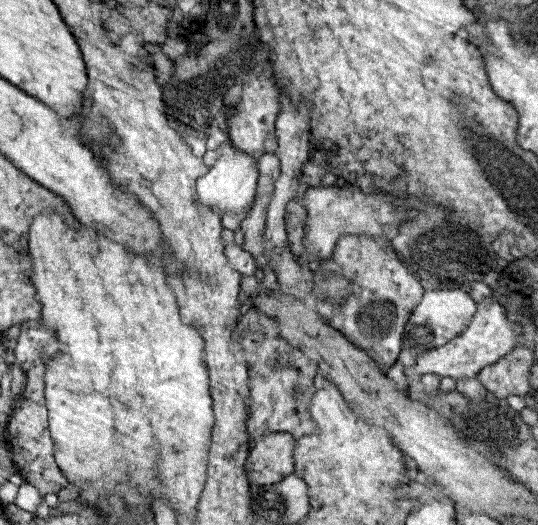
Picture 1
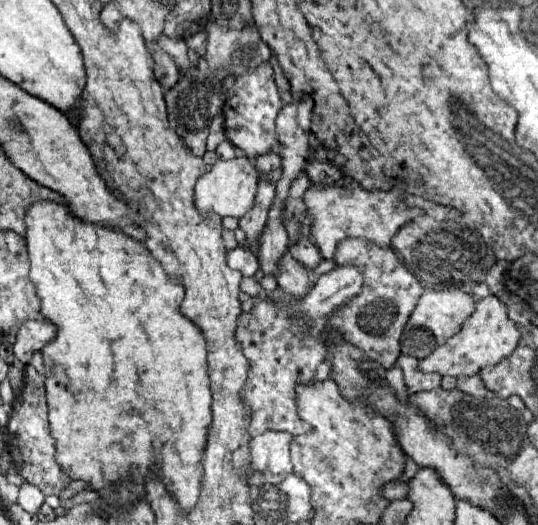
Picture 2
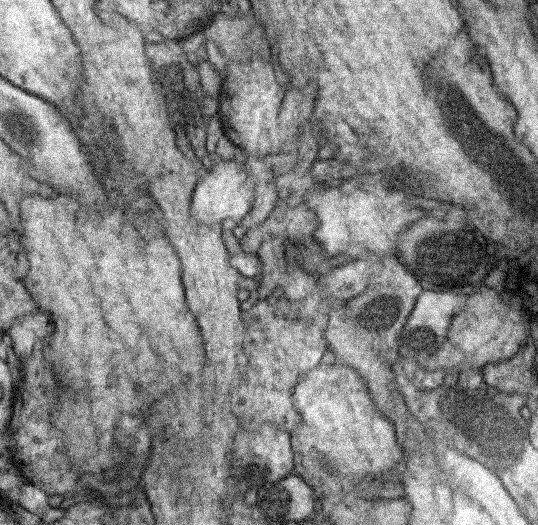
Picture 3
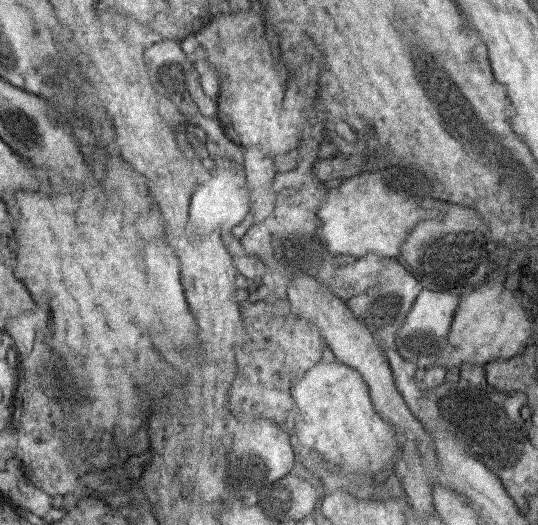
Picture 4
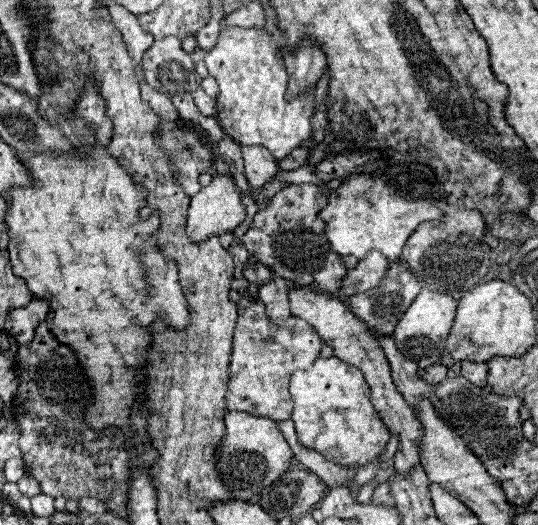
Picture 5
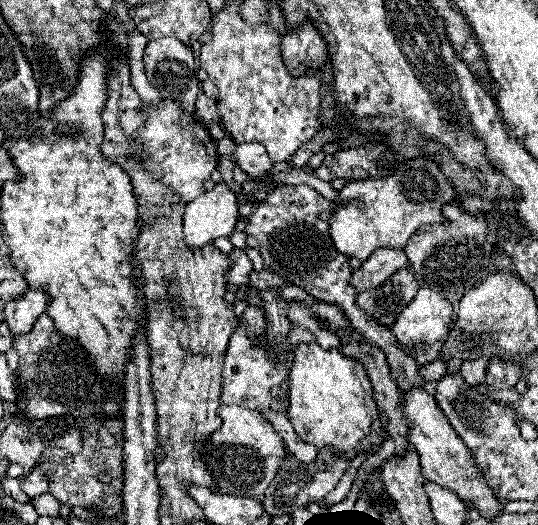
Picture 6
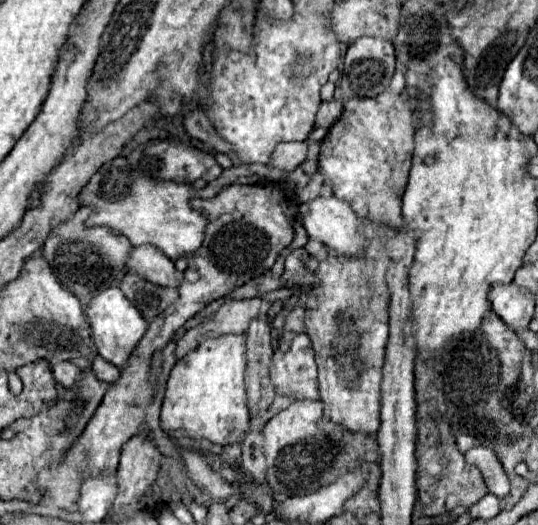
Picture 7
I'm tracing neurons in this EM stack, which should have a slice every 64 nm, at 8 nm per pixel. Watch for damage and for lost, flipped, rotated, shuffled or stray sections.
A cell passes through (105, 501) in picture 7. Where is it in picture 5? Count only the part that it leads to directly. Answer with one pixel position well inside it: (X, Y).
(452, 512)

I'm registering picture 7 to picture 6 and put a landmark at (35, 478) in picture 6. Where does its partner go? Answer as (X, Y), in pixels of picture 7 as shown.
(502, 478)

